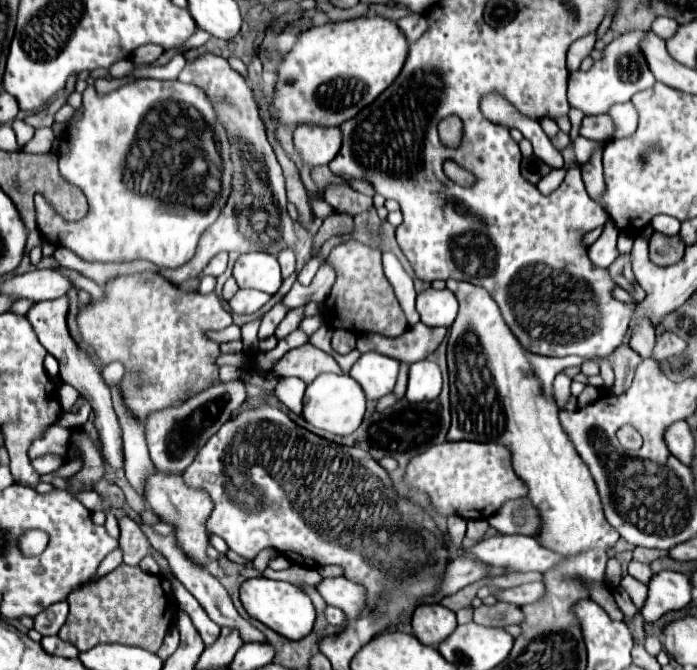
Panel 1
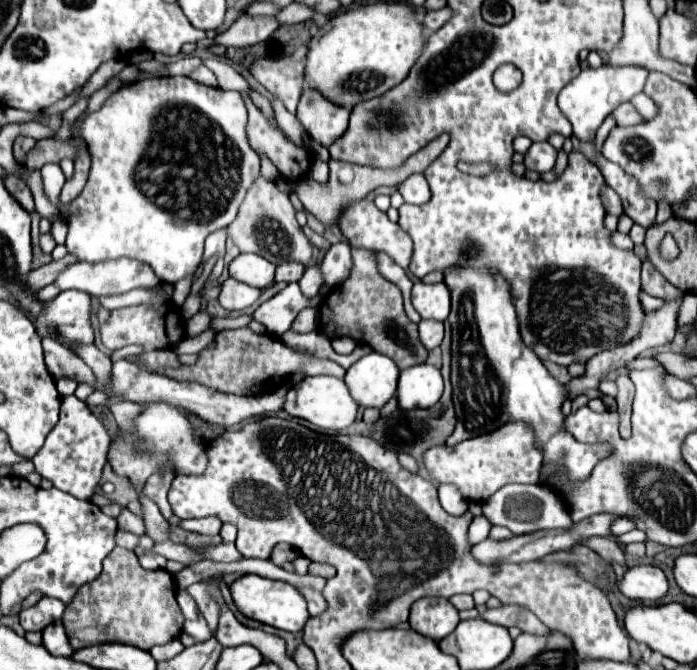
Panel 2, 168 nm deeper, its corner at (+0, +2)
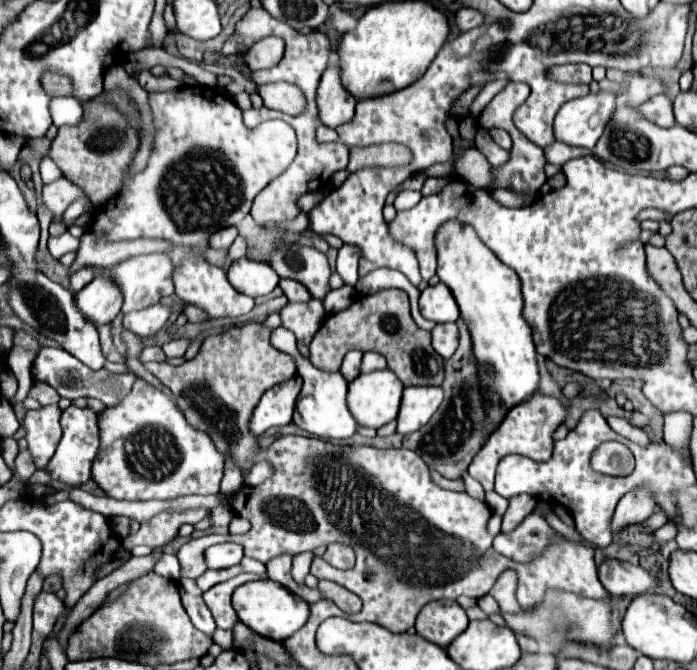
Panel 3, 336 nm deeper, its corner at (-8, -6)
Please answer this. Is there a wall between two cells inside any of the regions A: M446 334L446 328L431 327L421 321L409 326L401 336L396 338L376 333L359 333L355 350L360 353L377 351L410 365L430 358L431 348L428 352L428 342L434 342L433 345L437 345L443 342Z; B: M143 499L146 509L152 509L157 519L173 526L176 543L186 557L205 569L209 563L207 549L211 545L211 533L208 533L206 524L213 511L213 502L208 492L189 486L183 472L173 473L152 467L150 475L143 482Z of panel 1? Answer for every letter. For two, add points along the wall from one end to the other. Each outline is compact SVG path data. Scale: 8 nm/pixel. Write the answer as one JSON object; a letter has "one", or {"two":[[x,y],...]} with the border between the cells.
{"A":"one","B":"one"}

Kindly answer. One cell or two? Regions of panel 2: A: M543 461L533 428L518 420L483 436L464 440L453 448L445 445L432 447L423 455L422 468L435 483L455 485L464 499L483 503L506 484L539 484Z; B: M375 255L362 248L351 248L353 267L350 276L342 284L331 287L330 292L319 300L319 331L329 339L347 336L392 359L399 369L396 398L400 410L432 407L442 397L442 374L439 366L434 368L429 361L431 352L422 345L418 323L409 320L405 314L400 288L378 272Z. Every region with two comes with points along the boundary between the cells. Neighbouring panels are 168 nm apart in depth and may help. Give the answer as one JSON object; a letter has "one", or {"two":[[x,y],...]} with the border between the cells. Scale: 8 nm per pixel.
{"A":"one","B":{"two":[[428,361],[405,367],[399,371]]}}

